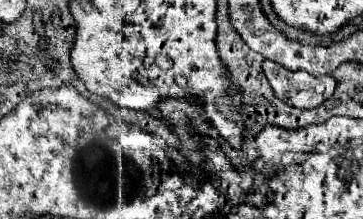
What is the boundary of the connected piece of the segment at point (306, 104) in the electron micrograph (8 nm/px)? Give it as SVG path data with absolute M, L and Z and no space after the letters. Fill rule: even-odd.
M268 59L262 63L262 69L274 89L274 95L292 107L314 109L324 103L336 89L336 79L332 75L314 77L306 71L294 73Z

